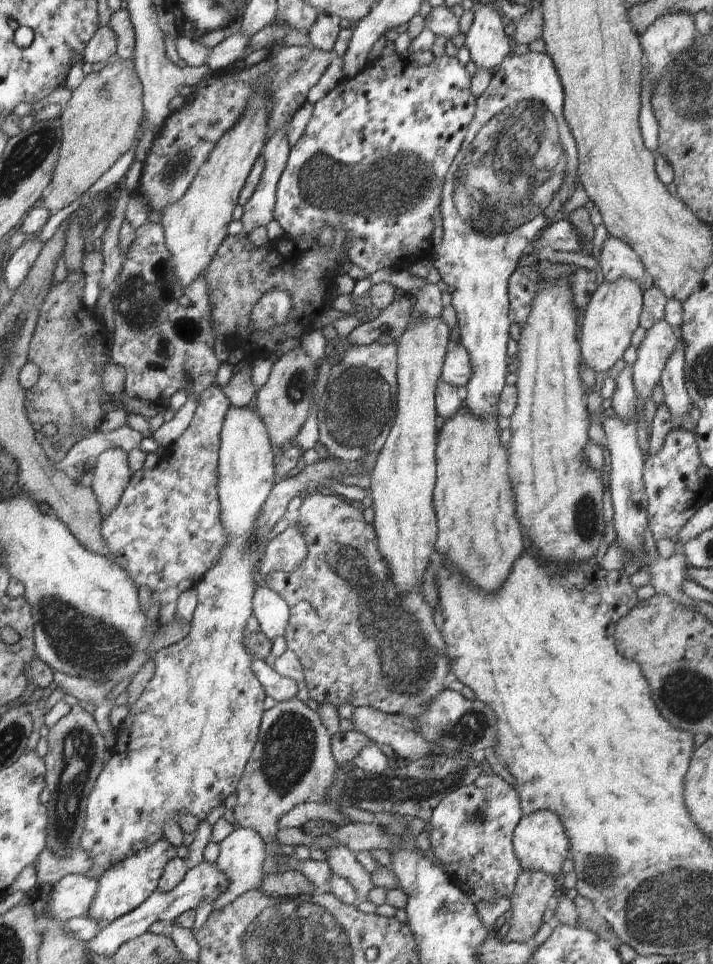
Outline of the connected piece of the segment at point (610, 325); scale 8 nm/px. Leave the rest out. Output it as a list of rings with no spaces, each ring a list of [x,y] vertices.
[[[618,277],[613,281],[604,281],[595,287],[594,294],[588,300],[582,314],[580,330],[581,360],[587,368],[595,371],[608,371],[618,360],[623,360],[624,353],[631,345],[630,338],[639,324],[643,309],[643,289],[628,277]]]

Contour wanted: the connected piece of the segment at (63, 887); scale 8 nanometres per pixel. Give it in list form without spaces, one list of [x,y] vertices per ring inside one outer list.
[[[73,873],[63,876],[49,889],[47,914],[65,923],[70,918],[87,916],[98,889],[92,876]]]

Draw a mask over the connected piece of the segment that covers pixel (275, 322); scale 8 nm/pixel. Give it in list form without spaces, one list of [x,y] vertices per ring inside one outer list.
[[[272,288],[251,309],[251,326],[259,334],[274,326],[284,325],[292,308],[291,295],[281,289]]]

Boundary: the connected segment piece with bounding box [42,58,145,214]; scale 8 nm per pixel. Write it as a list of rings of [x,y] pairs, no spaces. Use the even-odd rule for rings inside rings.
[[[116,58],[98,72],[87,74],[72,92],[59,117],[62,128],[60,151],[52,185],[44,195],[42,206],[53,214],[88,195],[89,188],[132,148],[144,115],[143,86],[133,58]]]

